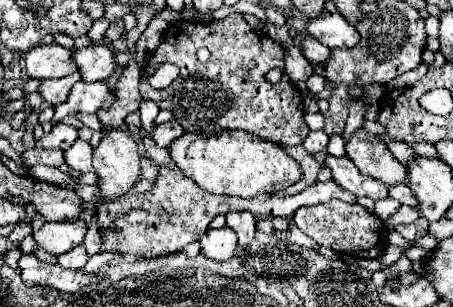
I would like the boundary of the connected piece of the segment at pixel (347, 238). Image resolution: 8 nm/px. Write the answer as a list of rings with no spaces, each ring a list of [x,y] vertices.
[[[333,199],[333,201],[321,203],[321,205],[313,205],[313,207],[299,207],[293,217],[295,217],[297,227],[305,235],[309,235],[319,245],[329,247],[341,255],[377,259],[379,255],[385,253],[385,249],[389,245],[387,243],[389,231],[385,227],[385,223],[375,213],[369,213],[365,207],[361,207],[359,203],[343,203],[343,201]]]

